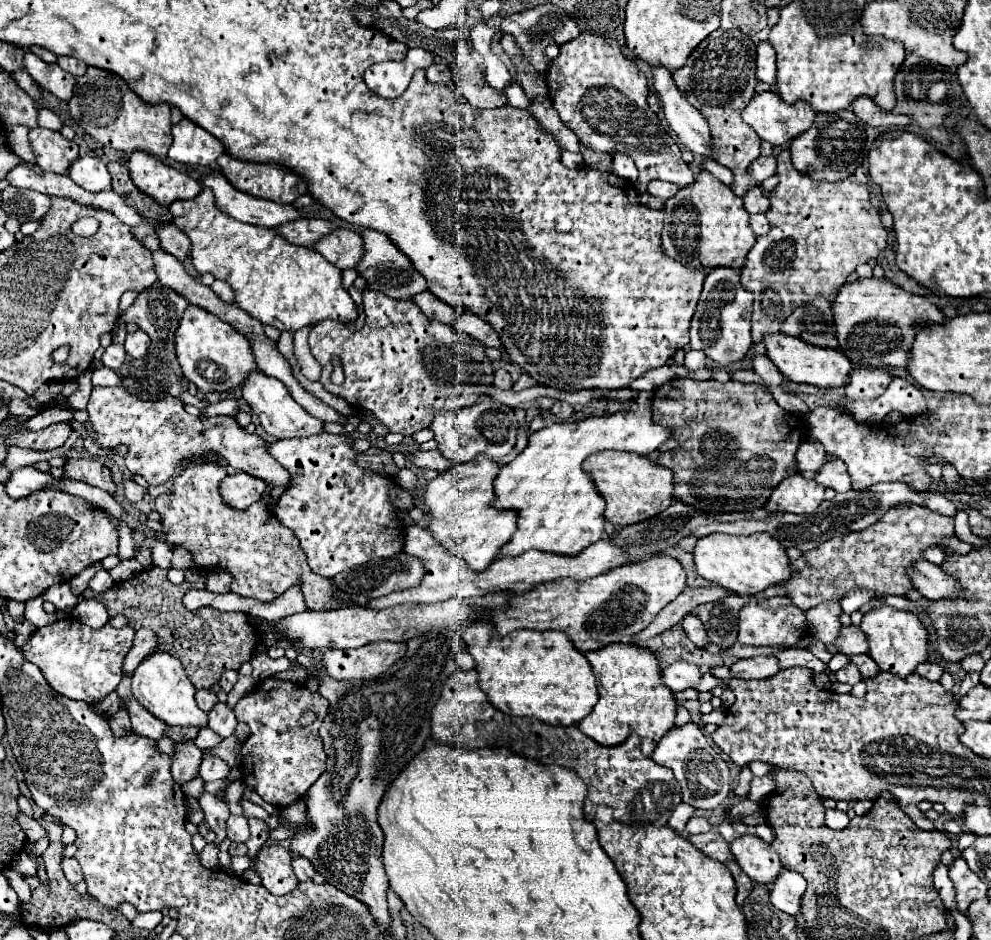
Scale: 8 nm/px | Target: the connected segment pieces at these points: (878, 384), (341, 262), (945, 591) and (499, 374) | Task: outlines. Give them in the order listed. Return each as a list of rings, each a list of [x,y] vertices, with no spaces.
[[[855,369],[845,387],[845,395],[849,399],[875,399],[883,395],[889,383],[891,375],[885,369]]]
[[[335,229],[327,237],[319,239],[319,243],[313,245],[313,251],[339,269],[353,269],[355,263],[359,263],[359,255],[363,255],[363,239],[355,231]]]
[[[925,559],[915,561],[911,567],[907,567],[907,575],[911,579],[911,585],[915,591],[919,591],[927,599],[941,599],[941,597],[955,597],[959,595],[959,585],[951,575],[943,573],[939,565],[933,565]]]
[[[499,369],[499,371],[495,371],[493,385],[495,385],[495,387],[499,387],[499,389],[511,389],[511,385],[513,385],[513,381],[511,381],[511,375],[509,375],[505,369]]]

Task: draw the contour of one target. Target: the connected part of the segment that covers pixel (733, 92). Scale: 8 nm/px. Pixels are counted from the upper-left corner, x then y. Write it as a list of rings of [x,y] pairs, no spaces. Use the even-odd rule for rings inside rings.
[[[717,29],[713,31],[699,47],[693,51],[687,67],[681,67],[673,73],[673,81],[677,89],[687,97],[687,101],[701,111],[711,127],[711,135],[715,139],[715,161],[729,167],[735,173],[733,193],[743,197],[749,189],[759,187],[759,181],[753,181],[747,173],[747,167],[759,157],[759,135],[743,123],[741,111],[749,105],[755,95],[757,75],[755,75],[755,51],[757,45],[749,35],[739,29]]]

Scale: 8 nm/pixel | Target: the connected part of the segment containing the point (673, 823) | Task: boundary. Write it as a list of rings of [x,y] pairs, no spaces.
[[[679,803],[679,807],[675,807],[675,811],[671,813],[667,825],[675,831],[675,833],[683,833],[685,831],[685,823],[695,815],[695,809],[693,807],[687,807],[685,803]]]

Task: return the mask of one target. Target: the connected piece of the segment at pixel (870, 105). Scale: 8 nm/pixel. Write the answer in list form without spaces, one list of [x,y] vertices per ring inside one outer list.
[[[857,97],[851,103],[851,111],[857,115],[859,121],[863,121],[865,125],[871,127],[905,127],[911,123],[909,117],[905,115],[895,115],[895,113],[887,113],[883,109],[879,109],[869,97]]]

